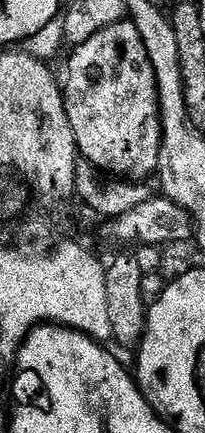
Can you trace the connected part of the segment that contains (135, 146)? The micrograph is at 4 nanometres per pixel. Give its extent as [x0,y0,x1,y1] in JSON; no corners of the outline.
[63,19,161,183]

